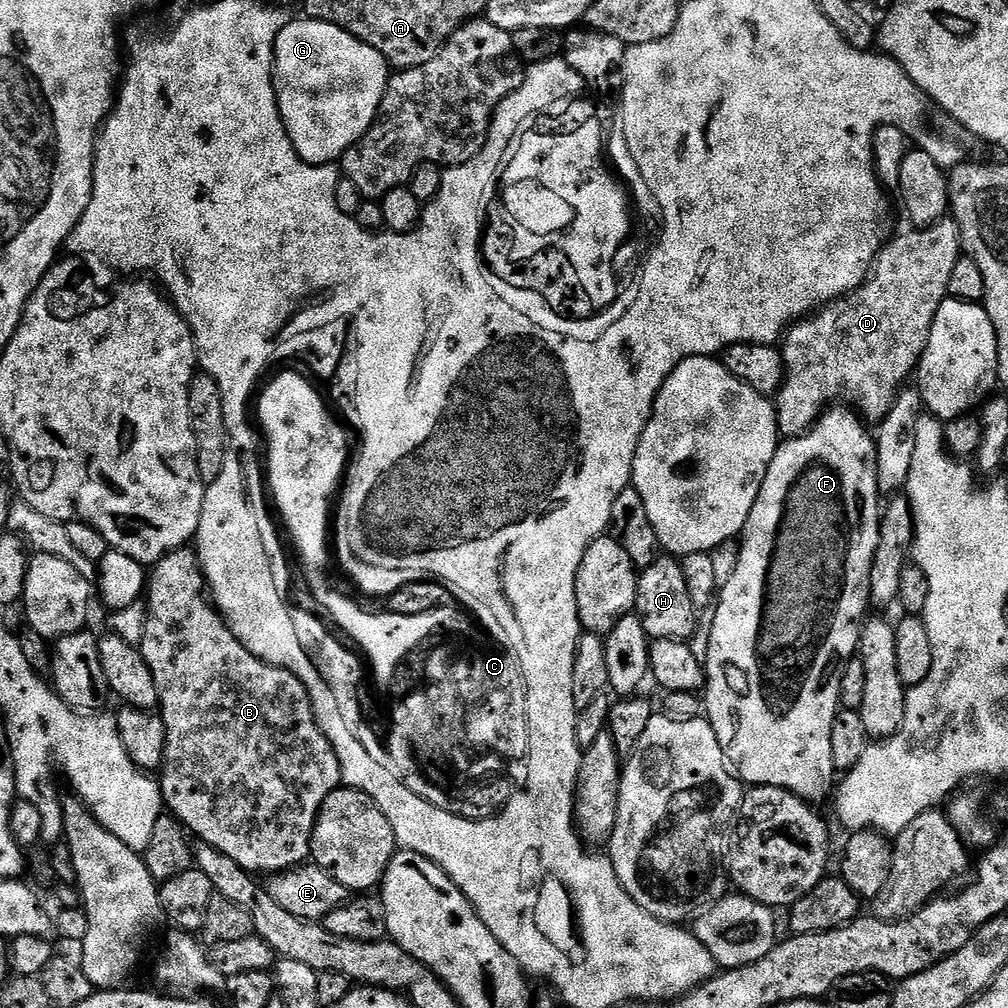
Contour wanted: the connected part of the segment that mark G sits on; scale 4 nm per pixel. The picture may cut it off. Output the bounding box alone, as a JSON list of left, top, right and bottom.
[276,19,390,164]

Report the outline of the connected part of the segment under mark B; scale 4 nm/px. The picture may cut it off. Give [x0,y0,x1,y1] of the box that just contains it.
[139,547,341,874]

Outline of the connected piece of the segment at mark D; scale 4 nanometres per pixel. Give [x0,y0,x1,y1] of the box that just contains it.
[774,218,962,438]

